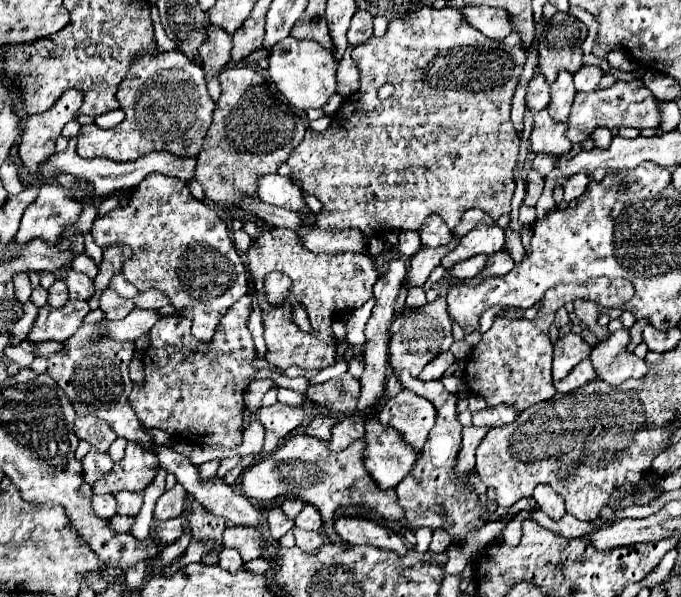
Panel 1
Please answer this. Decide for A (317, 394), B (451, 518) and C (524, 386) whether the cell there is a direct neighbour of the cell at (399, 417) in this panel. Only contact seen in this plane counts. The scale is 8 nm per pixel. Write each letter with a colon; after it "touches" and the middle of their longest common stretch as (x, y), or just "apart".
A: apart
B: touches (433, 407)
C: apart

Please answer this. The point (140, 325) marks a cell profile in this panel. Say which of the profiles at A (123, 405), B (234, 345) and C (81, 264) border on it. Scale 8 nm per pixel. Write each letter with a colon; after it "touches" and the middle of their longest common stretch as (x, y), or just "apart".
A: touches (111, 339)
B: touches (153, 325)
C: apart

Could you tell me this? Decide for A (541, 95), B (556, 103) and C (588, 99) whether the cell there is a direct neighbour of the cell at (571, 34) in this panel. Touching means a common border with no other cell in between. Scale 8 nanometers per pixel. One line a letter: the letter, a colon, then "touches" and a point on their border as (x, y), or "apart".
A: touches (544, 78)
B: touches (560, 71)
C: apart

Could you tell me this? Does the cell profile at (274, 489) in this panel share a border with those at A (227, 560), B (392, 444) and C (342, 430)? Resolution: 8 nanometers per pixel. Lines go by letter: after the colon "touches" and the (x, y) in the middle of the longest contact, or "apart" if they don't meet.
A: apart
B: touches (369, 472)
C: touches (342, 449)

